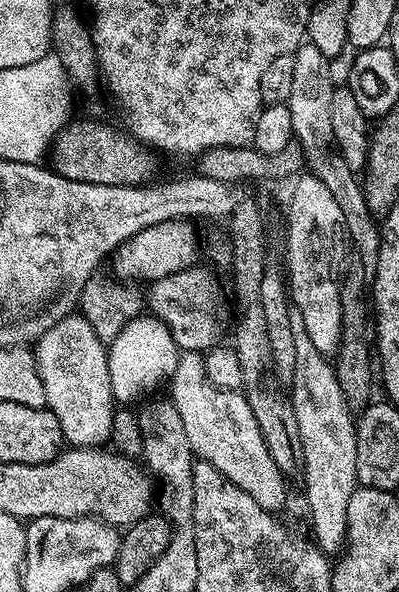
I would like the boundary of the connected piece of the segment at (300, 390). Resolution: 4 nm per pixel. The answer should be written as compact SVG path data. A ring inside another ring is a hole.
M295 310L291 311L291 334L295 334L295 370L293 379L287 384L287 395L294 406L299 438L302 440L305 500L309 503L309 520L313 523L314 537L312 536L312 539L326 556L333 558L345 547L347 505L351 503L351 494L355 494L355 490L359 486L356 476L357 425L354 413L343 398L343 390L339 386L334 363L322 352L315 350L315 345L307 336L307 330L303 326L303 314L299 314Z

